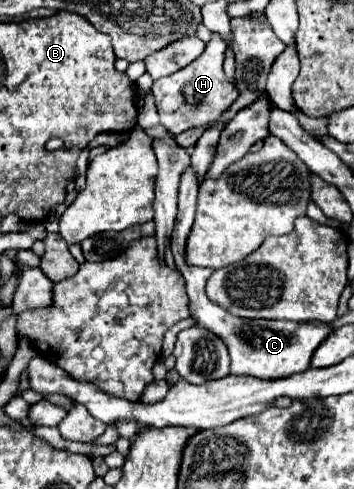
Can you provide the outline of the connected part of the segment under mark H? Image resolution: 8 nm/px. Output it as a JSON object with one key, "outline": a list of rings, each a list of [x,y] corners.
{"outline":[[[214,33],[212,41],[206,45],[204,53],[194,63],[190,63],[176,75],[154,81],[152,91],[154,91],[156,107],[160,113],[160,125],[170,135],[180,135],[192,127],[200,127],[200,125],[214,121],[218,115],[222,115],[236,101],[238,91],[226,79],[224,69],[222,69],[224,51],[226,51],[226,43],[220,39],[220,35]]]}

